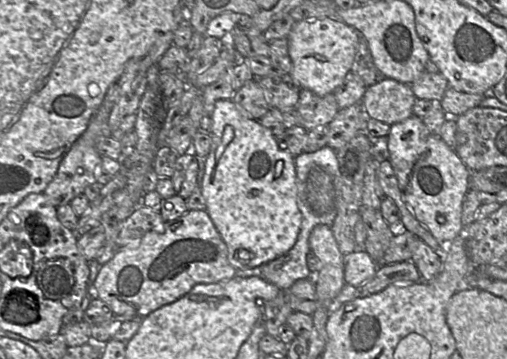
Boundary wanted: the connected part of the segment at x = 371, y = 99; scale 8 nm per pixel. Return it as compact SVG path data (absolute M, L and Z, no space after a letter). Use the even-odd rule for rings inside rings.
M384 78L367 87L362 103L370 118L393 125L413 115L416 101L410 84Z

